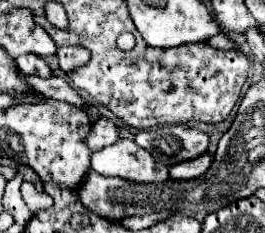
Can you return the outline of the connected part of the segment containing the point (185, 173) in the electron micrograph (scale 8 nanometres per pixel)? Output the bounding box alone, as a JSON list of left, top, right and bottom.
[170,154,210,180]

